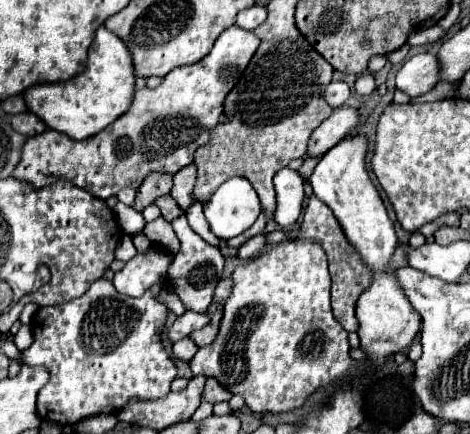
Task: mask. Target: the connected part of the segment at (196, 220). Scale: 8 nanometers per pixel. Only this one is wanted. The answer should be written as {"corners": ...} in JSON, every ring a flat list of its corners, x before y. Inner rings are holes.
{"corners":[[197,202,195,206,191,206,185,214,187,214,187,220,189,220,191,228,193,228,205,242,209,242,209,244,213,244,213,246,219,246,217,236,209,230,209,224,205,222,205,216,203,216,203,204,201,204,201,202]]}

